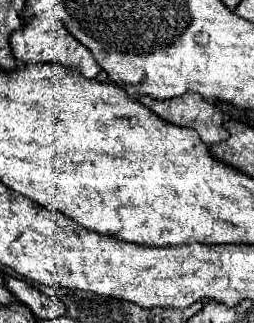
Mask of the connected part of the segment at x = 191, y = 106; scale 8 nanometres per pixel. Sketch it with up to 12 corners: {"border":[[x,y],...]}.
{"border":[[198,93],[166,101],[140,95],[164,121],[198,131],[206,145],[228,139],[224,115]]}

